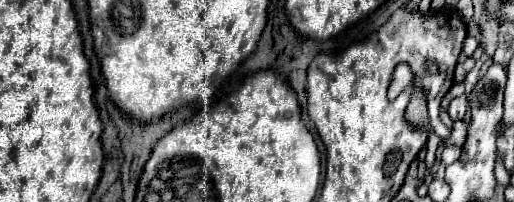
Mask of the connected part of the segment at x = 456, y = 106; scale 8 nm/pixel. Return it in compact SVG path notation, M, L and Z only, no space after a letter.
M462 95L462 97L452 99L450 109L448 109L448 115L450 115L450 119L452 119L452 121L458 121L458 119L464 119L466 109L468 109L468 105L466 105L466 97Z

